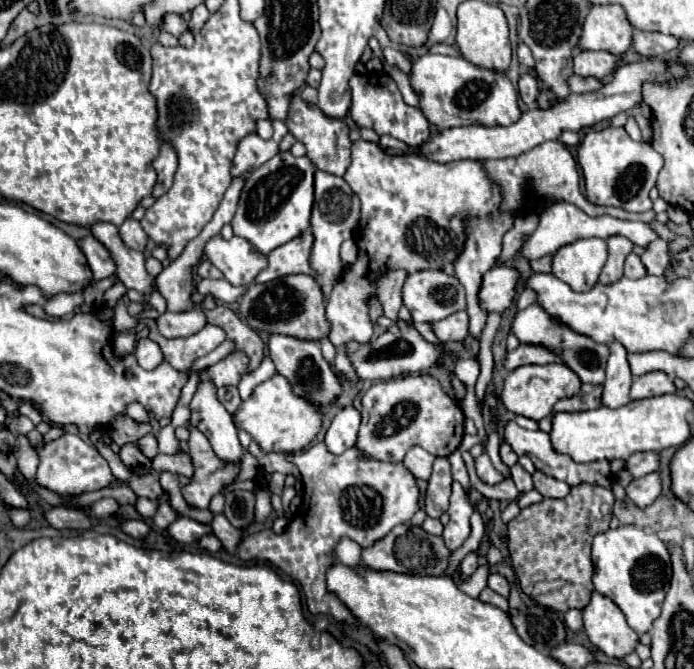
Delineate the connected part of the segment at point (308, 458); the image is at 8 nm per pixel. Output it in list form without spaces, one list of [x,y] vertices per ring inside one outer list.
[[[323,442],[299,454],[287,454],[303,476],[303,502],[283,534],[261,530],[243,538],[237,554],[245,562],[267,562],[285,572],[295,584],[301,584],[311,614],[329,614],[337,622],[353,626],[357,618],[327,590],[325,572],[335,564],[335,546],[341,538],[357,542],[361,548],[373,546],[395,526],[407,524],[419,510],[419,488],[413,474],[403,464],[385,464],[357,456],[357,448],[343,454],[331,454]]]

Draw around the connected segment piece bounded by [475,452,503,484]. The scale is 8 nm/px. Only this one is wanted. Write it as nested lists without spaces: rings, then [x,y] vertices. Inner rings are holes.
[[[483,452],[483,454],[475,460],[475,470],[477,470],[477,476],[479,476],[483,482],[487,482],[487,484],[497,484],[497,482],[503,480],[503,476],[493,468],[487,452]]]

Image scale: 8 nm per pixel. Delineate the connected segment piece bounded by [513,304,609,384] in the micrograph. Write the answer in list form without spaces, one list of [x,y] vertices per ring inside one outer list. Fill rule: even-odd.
[[[537,304],[527,306],[523,312],[519,312],[513,320],[513,332],[519,338],[519,342],[525,344],[543,344],[549,350],[553,350],[555,354],[559,354],[563,358],[563,362],[577,372],[577,376],[581,378],[581,382],[589,382],[589,384],[603,384],[605,380],[605,362],[609,356],[609,348],[605,344],[593,342],[589,336],[581,336],[577,332],[573,332],[571,328],[567,328],[565,324],[559,324],[555,320],[551,320],[549,314],[545,314],[543,308],[539,308]]]

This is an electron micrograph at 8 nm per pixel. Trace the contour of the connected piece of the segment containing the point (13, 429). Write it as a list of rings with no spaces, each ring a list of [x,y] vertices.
[[[11,416],[11,418],[7,420],[7,430],[9,430],[13,436],[29,434],[33,428],[35,428],[35,424],[33,424],[27,416],[17,416],[17,418]]]

